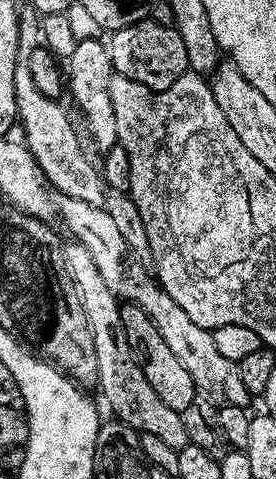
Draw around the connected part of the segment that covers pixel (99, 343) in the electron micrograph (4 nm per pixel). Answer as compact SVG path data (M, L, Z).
M69 242L64 245L65 269L75 286L75 294L79 294L79 302L83 306L83 314L87 314L87 326L91 326L91 338L95 338L95 359L99 362L99 378L97 388L103 399L109 403L112 415L122 424L131 426L137 432L156 434L161 441L172 448L187 446L187 426L183 426L181 413L171 410L155 394L155 389L143 378L143 370L139 370L139 362L133 360L131 346L127 346L127 334L123 330L121 304L116 296L107 290L107 282L99 275L95 262L91 262L91 254L83 245Z

